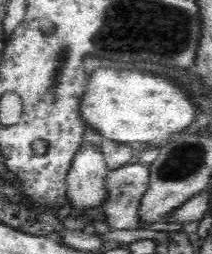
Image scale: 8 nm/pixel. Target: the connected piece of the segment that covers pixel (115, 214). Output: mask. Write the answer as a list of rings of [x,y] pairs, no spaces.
[[[122,164],[116,169],[111,169],[107,172],[105,177],[105,186],[107,191],[107,198],[105,202],[99,207],[106,217],[105,223],[111,229],[139,229],[145,228],[159,231],[161,234],[178,233],[183,231],[182,224],[160,221],[156,223],[148,223],[142,225],[139,220],[138,210],[141,199],[148,189],[150,181],[149,166],[146,164]]]

